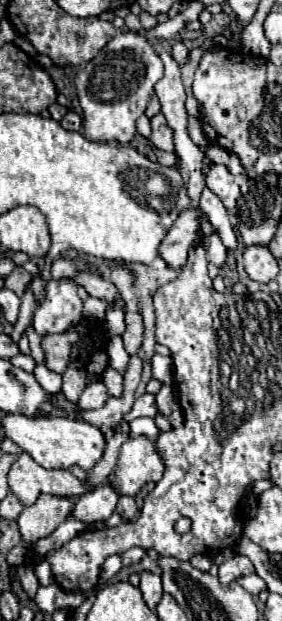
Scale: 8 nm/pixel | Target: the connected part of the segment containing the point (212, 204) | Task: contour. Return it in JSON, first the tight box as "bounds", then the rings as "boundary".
{"bounds":[199,189,237,249],"boundary":[[[203,189],[199,207],[201,207],[201,211],[205,213],[205,217],[209,219],[209,223],[213,225],[213,229],[217,231],[217,235],[221,237],[223,245],[225,245],[227,249],[235,249],[237,239],[235,239],[233,227],[231,227],[231,223],[229,223],[227,209],[223,207],[221,199],[219,199],[215,193],[211,193],[209,189]]]}

